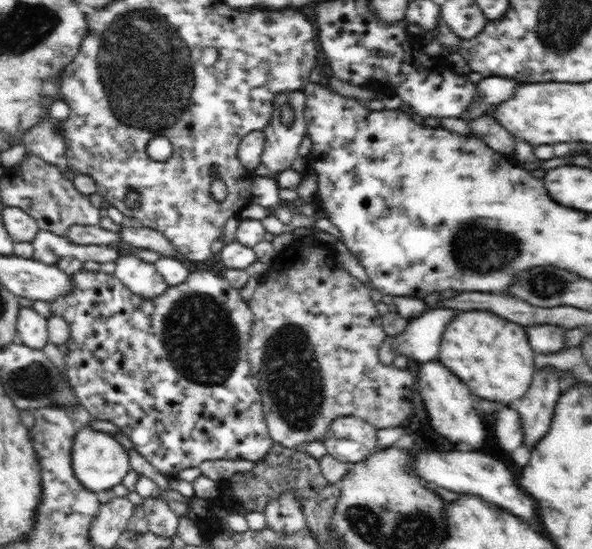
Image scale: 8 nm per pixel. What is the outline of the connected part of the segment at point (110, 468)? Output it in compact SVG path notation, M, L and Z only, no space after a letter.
M89 426L78 427L74 437L71 451L71 468L74 469L75 477L83 484L83 488L98 494L103 490L111 490L114 485L119 485L129 471L129 455L127 449L123 449L113 436L107 433L95 431Z

